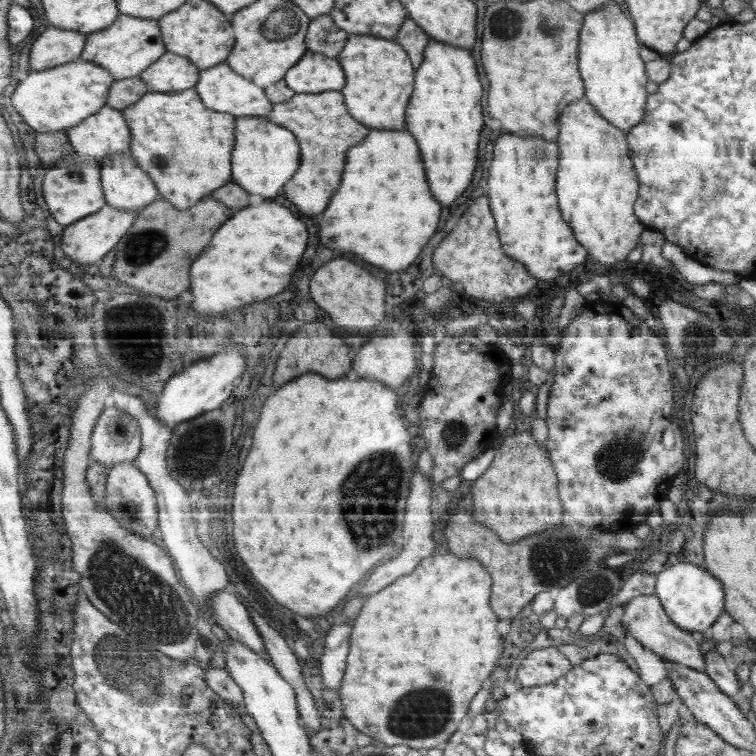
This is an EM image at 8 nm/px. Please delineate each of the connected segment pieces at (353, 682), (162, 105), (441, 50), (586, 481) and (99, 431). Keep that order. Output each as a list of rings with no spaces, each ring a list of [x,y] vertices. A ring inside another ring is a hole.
[[[442,546],[440,554],[423,559],[410,574],[398,578],[384,590],[366,598],[358,618],[353,620],[354,626],[349,639],[350,654],[348,654],[348,660],[346,660],[346,672],[344,672],[344,678],[342,678],[342,688],[338,692],[339,699],[342,700],[344,717],[348,719],[352,726],[356,727],[356,730],[375,739],[376,743],[382,743],[386,746],[404,745],[423,752],[438,746],[438,744],[447,742],[448,738],[452,736],[452,732],[456,732],[456,728],[462,722],[462,718],[466,716],[466,712],[470,708],[470,700],[480,690],[482,682],[494,672],[494,668],[498,666],[498,660],[500,660],[500,656],[504,652],[501,635],[494,628],[498,624],[498,615],[490,605],[492,584],[492,576],[483,566],[482,561],[475,558],[460,557]]]
[[[195,87],[180,92],[151,91],[136,104],[123,110],[134,136],[130,150],[140,162],[140,167],[156,181],[162,198],[179,209],[188,210],[195,207],[231,182],[231,152],[235,145],[236,117],[227,112],[214,112],[206,106]]]
[[[433,40],[427,44],[423,63],[415,70],[414,94],[412,102],[406,110],[406,128],[412,128],[416,132],[416,140],[424,144],[424,164],[428,164],[428,180],[432,180],[432,192],[436,192],[436,200],[440,204],[448,206],[452,204],[470,184],[474,170],[476,170],[476,158],[478,158],[478,140],[484,126],[482,118],[482,106],[480,98],[484,94],[482,82],[478,78],[476,60],[468,50],[462,50],[452,44],[446,44],[440,40]]]
[[[604,298],[584,305],[582,313],[578,314],[563,331],[562,341],[555,351],[554,383],[551,385],[548,396],[546,424],[549,430],[546,446],[549,448],[551,460],[554,463],[559,486],[559,496],[563,497],[565,512],[573,516],[574,520],[584,526],[600,529],[604,533],[613,535],[620,531],[632,531],[640,522],[646,520],[650,508],[654,504],[666,500],[666,492],[672,485],[672,478],[684,466],[684,440],[685,431],[678,426],[678,418],[672,416],[674,408],[674,390],[672,390],[672,374],[668,366],[668,356],[664,350],[662,338],[652,332],[640,318],[630,312],[621,301],[610,302]],[[664,434],[668,434],[674,442],[666,448]]]
[[[113,402],[109,403],[95,426],[93,460],[111,470],[123,462],[136,462],[142,451],[143,428],[140,421]]]

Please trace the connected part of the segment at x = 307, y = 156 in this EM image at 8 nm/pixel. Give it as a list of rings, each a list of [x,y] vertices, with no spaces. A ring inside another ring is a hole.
[[[338,90],[316,94],[295,93],[290,100],[275,104],[274,110],[266,116],[268,120],[291,129],[298,140],[300,166],[292,180],[284,186],[284,196],[302,212],[322,212],[328,206],[330,196],[340,186],[346,152],[368,136],[367,125],[362,126],[350,118],[351,113],[346,110],[342,94]]]

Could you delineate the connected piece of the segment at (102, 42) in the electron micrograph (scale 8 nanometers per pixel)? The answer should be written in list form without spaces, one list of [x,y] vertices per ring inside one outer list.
[[[121,14],[111,27],[88,35],[82,59],[103,65],[112,72],[116,80],[124,80],[141,76],[168,51],[159,20]]]

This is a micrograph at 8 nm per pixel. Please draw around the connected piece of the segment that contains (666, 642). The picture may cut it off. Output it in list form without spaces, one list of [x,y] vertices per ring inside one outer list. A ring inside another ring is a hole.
[[[655,593],[648,596],[637,596],[624,604],[621,616],[621,628],[624,636],[630,635],[640,642],[640,645],[648,651],[652,651],[662,661],[687,665],[689,668],[700,671],[705,670],[706,656],[703,652],[705,646],[701,646],[697,635],[678,628],[665,613],[659,598]]]

